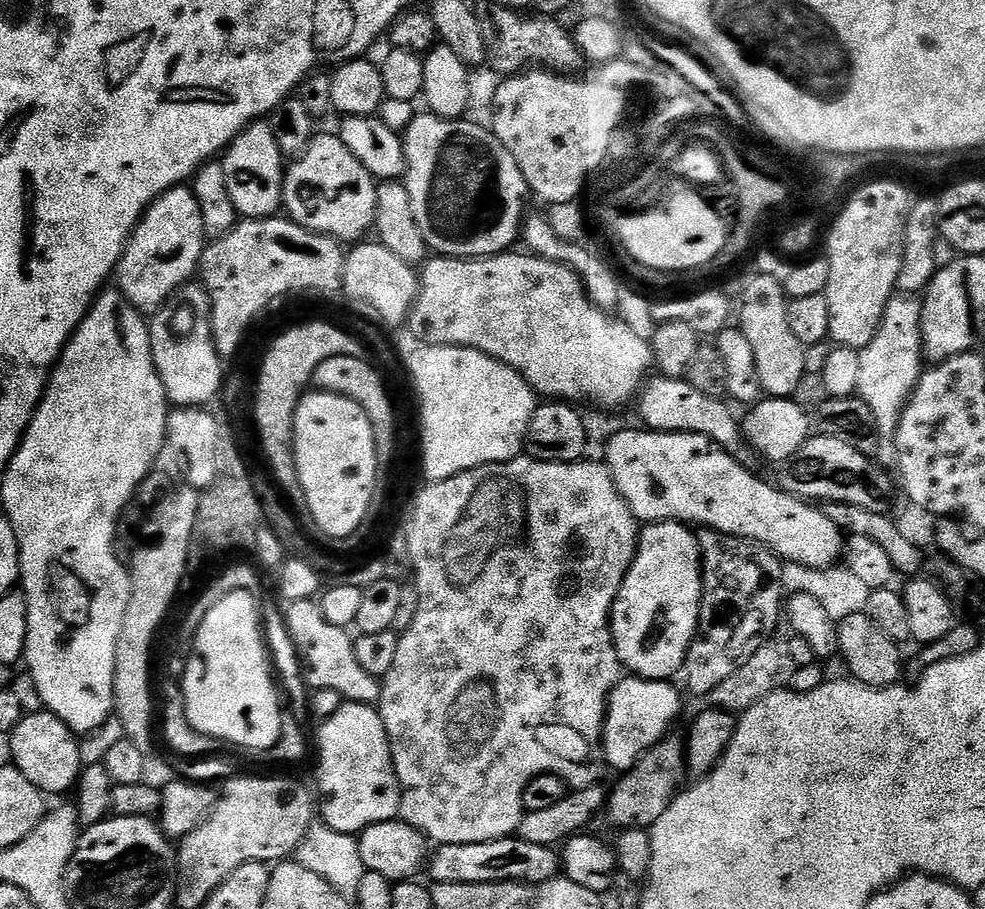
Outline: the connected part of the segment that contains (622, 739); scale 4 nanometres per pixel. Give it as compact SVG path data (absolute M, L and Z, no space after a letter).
M625 675L608 695L608 711L604 713L602 760L627 774L648 751L673 731L672 723L680 716L680 692L667 680L644 680Z

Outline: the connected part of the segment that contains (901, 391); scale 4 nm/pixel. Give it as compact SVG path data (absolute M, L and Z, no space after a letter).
M896 294L888 301L882 314L882 322L870 338L870 342L859 349L858 390L856 395L874 414L877 433L881 437L895 437L898 422L914 394L921 376L926 371L926 357L922 342L922 303L915 295Z

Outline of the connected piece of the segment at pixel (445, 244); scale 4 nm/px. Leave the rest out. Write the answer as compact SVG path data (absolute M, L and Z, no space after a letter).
M418 114L402 139L404 156L408 159L406 183L414 206L414 218L418 218L418 226L422 226L422 234L433 253L453 258L499 256L509 251L515 240L521 239L526 219L524 203L530 200L528 183L518 162L514 162L514 154L510 154L485 125L483 128L480 124L471 124L468 118L447 120L441 116Z

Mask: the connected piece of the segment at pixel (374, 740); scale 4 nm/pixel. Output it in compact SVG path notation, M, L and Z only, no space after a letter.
M344 702L341 708L334 713L334 715L328 719L325 719L320 724L320 733L317 734L316 740L314 736L314 744L320 747L320 765L316 768L316 780L320 783L320 792L324 797L319 797L318 800L318 812L322 815L323 823L328 824L334 830L338 830L342 834L347 836L356 836L357 834L364 832L368 827L374 826L375 823L390 822L397 819L400 816L400 805L402 803L402 789L400 787L400 779L396 777L396 771L394 770L394 762L392 761L392 751L388 745L388 735L386 734L386 726L382 722L379 711L373 705L370 704L353 704L351 702Z

